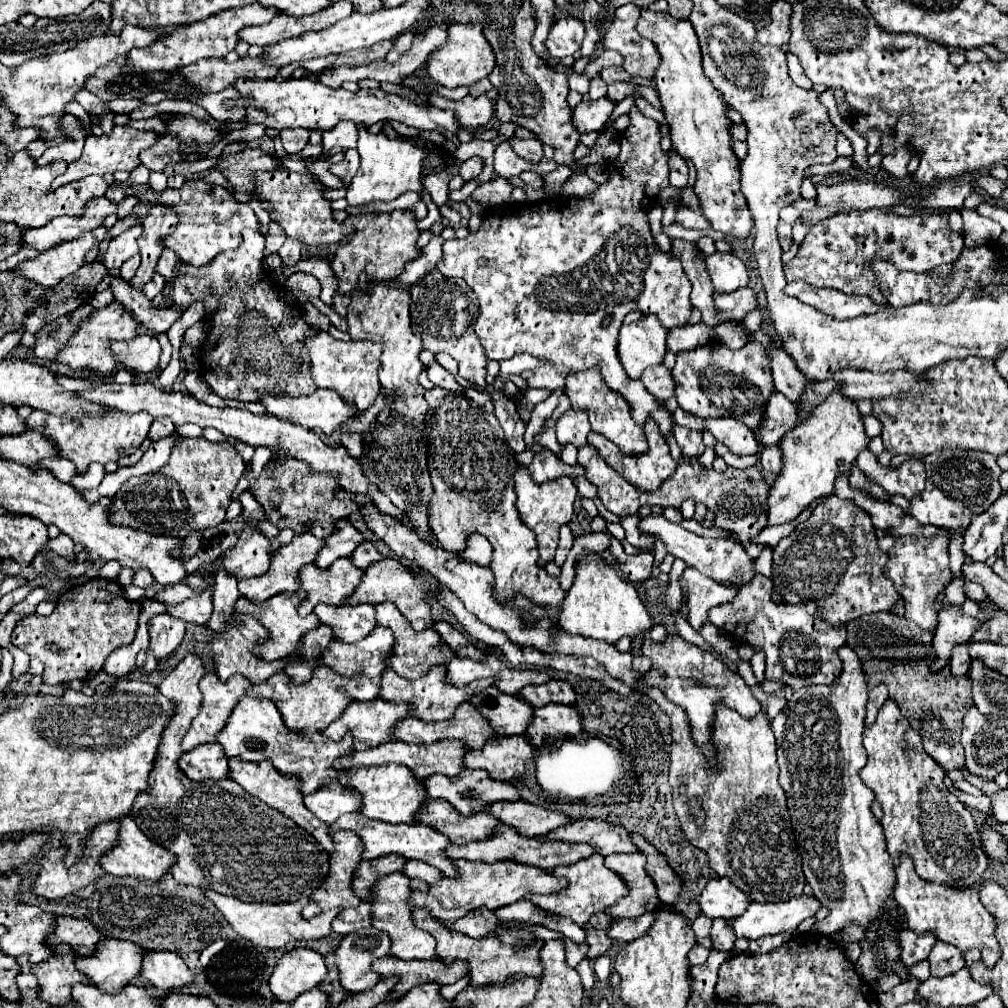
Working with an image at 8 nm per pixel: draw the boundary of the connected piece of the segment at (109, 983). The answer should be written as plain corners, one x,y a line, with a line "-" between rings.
106,938
104,942
98,942
94,956
80,956
76,966
90,978
90,984
108,992
118,992
128,986
132,978
140,976
144,956
146,950
136,942

